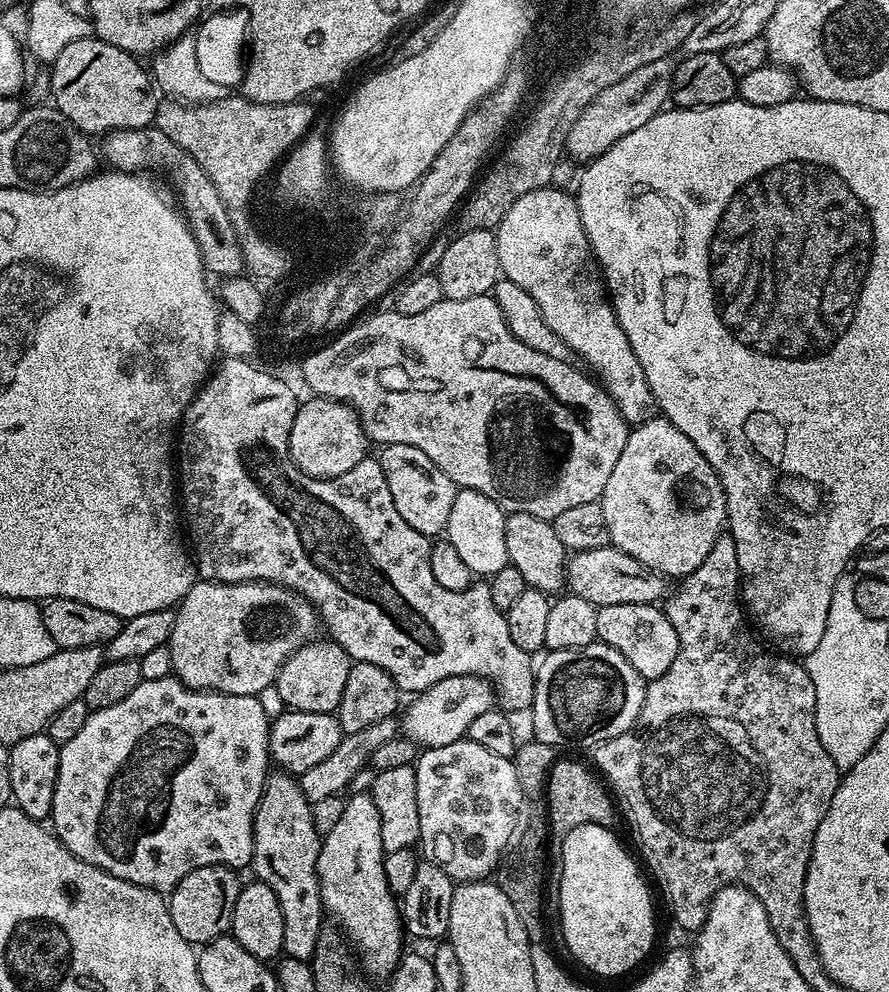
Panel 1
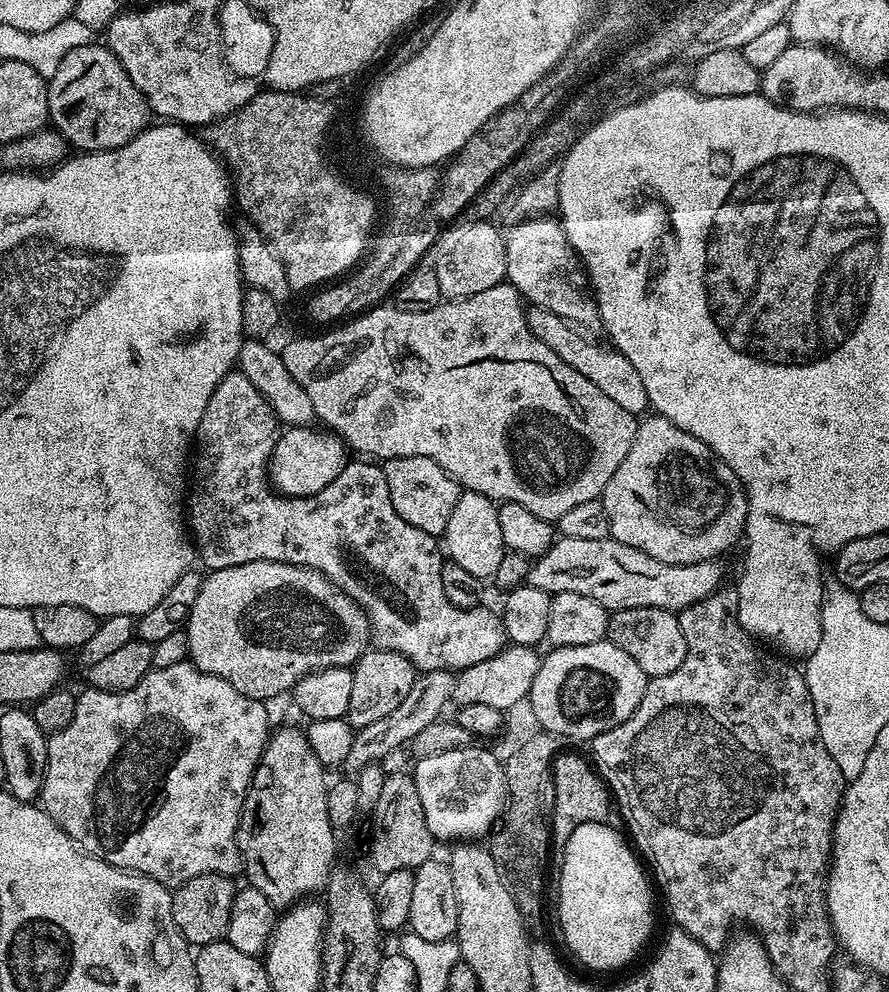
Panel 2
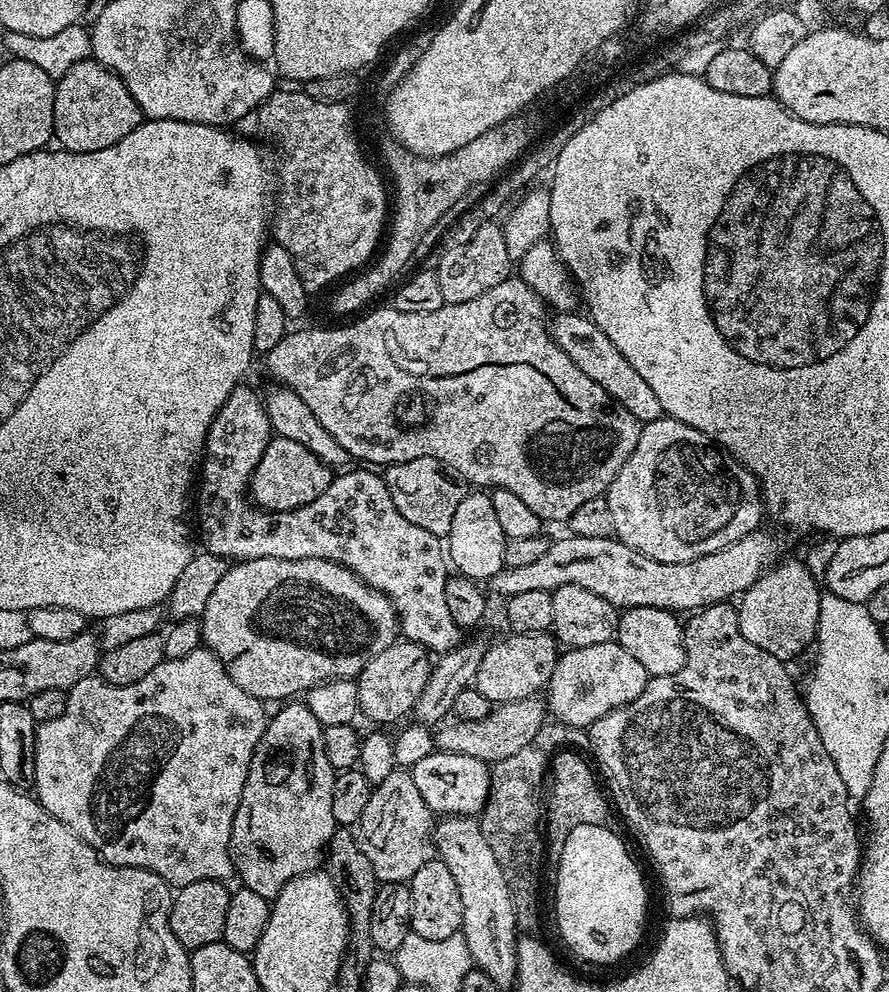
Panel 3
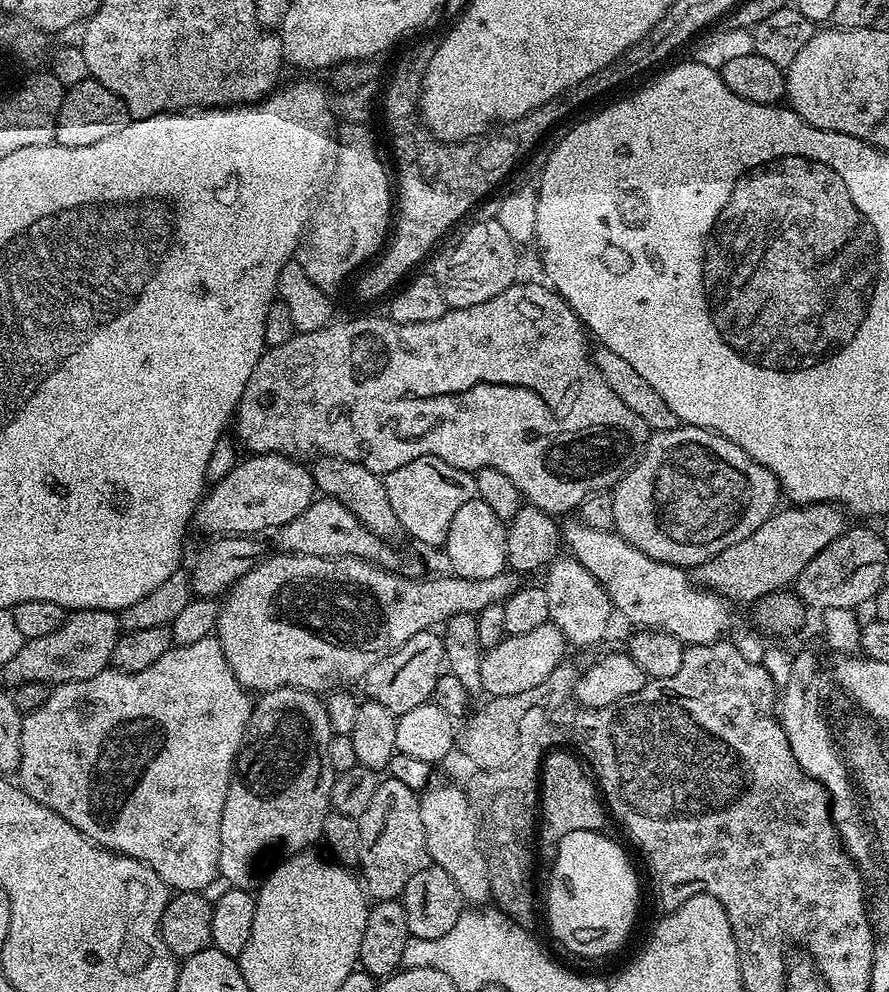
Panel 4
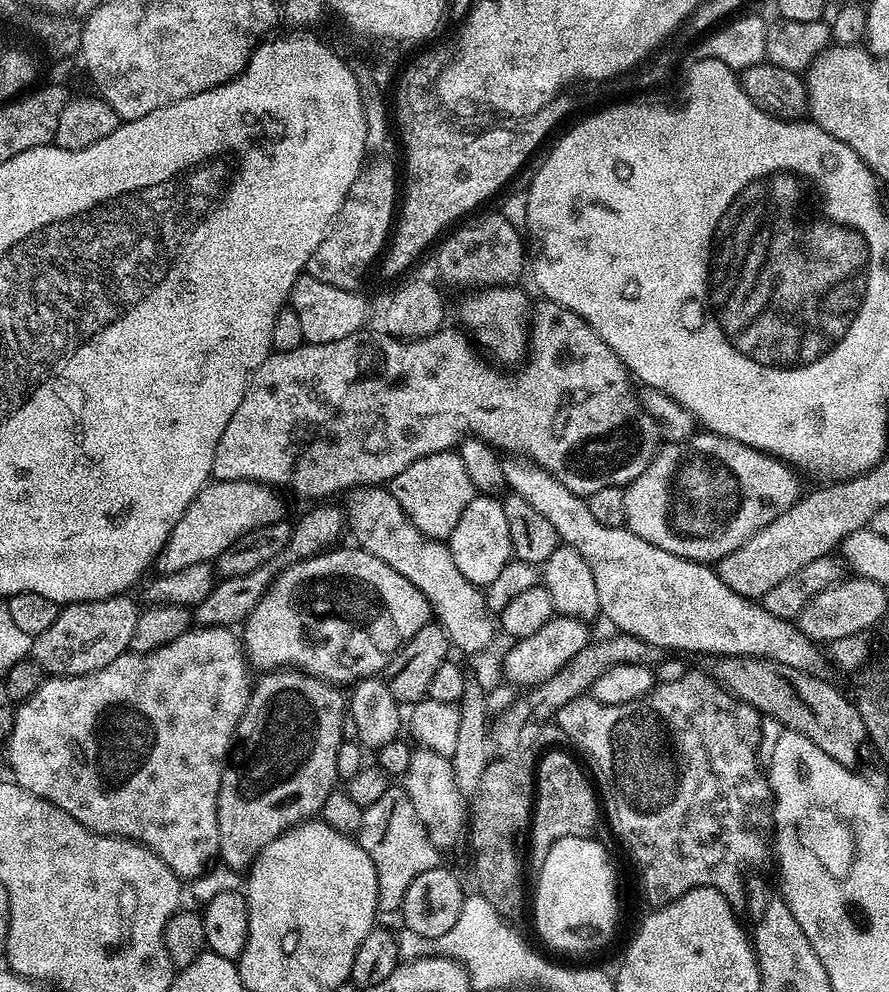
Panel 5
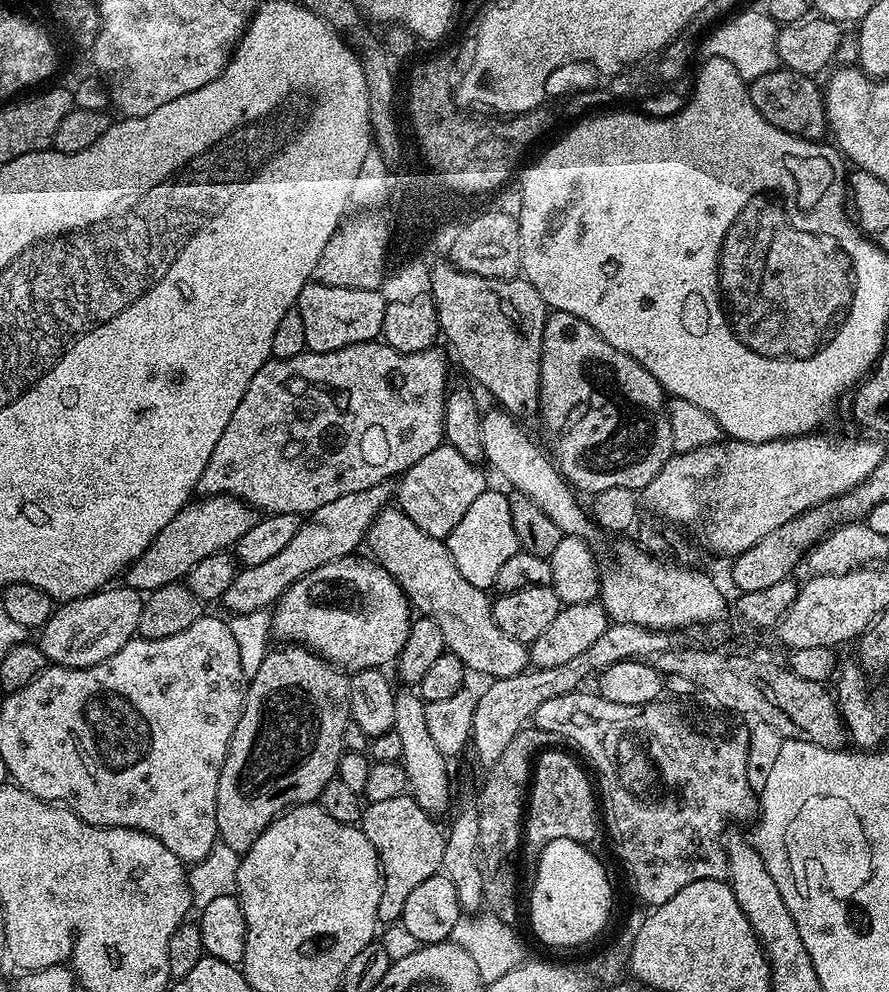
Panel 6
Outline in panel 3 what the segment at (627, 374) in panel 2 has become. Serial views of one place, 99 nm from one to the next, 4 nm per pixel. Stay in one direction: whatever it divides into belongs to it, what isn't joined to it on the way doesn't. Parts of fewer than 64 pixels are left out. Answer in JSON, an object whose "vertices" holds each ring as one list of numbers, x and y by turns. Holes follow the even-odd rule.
{"vertices":[[575,311,556,312,553,317,550,320,553,342,568,355,574,366,578,366,578,370,582,370,582,374,586,374,586,378,594,378,594,382,598,382,598,386,602,386,602,390,606,390,612,400,630,410,630,414,634,414,641,425,654,422,665,415,662,402,658,402,658,394,650,390,642,374,638,374,638,370,634,370,634,366,626,362,622,350,618,350,618,346,614,346,614,342,610,342,606,334,602,334,591,316]]}

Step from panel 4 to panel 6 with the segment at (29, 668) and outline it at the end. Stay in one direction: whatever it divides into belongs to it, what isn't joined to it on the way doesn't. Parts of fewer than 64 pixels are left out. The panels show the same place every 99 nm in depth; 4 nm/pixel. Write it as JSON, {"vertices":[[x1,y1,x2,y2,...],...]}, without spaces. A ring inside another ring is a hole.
{"vertices":[[109,586,77,600,53,607,52,617,39,629,38,643,49,665,57,668,89,668,110,659,137,635,138,618,145,597,127,586]]}

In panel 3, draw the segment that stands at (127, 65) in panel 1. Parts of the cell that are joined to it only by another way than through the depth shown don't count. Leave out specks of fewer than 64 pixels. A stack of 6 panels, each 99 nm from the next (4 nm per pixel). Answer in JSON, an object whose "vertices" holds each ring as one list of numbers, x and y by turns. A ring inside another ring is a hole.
{"vertices":[[95,58,80,60,63,77,56,80,54,94,54,140,66,152,93,152,106,150,106,146,114,146,114,142,122,142,126,134,133,132,142,122,142,113,138,102,126,90,126,86,106,66,102,66]]}

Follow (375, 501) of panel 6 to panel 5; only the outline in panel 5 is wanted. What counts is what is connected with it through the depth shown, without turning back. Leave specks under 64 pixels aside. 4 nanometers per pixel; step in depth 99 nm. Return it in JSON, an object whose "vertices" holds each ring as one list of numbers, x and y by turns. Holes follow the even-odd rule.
{"vertices":[[312,508,300,521,295,521,294,531,287,548,280,552,274,560,266,562,258,570,250,570,250,574,225,576,217,579,212,585,210,594,202,598,194,606,194,620,202,628,232,628,243,625,249,613,260,600,268,585,276,578,276,573,282,566,295,564,297,560,308,560,312,556,319,556,321,552,331,549,337,543,340,531,345,531,345,513,336,508]]}

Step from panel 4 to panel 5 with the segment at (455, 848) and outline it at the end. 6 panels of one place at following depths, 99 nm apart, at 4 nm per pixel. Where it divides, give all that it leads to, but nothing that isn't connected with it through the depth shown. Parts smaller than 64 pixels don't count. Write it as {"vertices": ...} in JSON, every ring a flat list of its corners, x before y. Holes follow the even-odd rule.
{"vertices":[[417,747,408,757,408,769,402,777,402,787,410,802,414,802,414,810,418,810,418,818,422,818,422,826,435,848,447,850,454,847,463,836,465,839,470,824,470,808,464,793,460,791,449,757]]}

